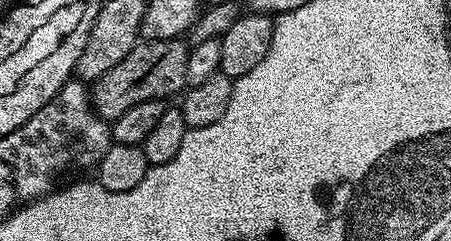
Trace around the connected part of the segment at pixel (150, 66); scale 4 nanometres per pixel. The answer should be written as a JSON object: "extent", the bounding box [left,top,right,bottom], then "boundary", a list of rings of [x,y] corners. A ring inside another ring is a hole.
{"extent":[93,40,188,121],"boundary":[[[143,40],[136,44],[121,63],[113,66],[100,80],[93,84],[93,107],[95,113],[105,121],[116,120],[137,102],[150,100],[166,101],[167,96],[178,97],[188,87],[188,45],[178,40]]]}

